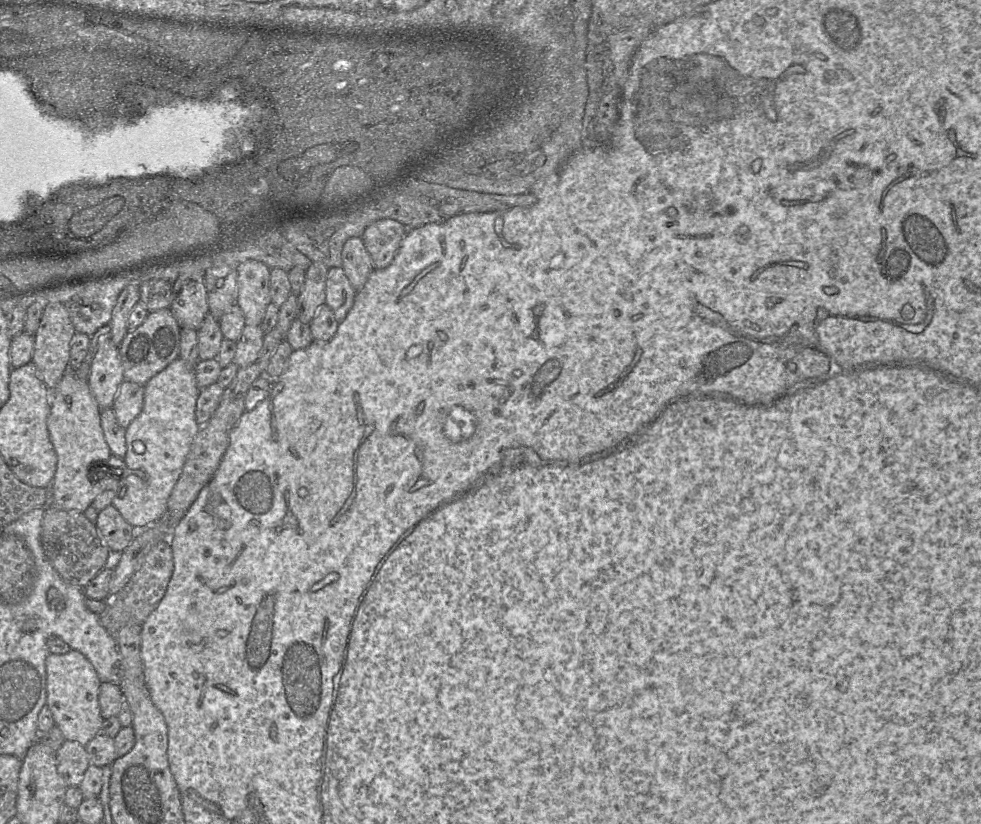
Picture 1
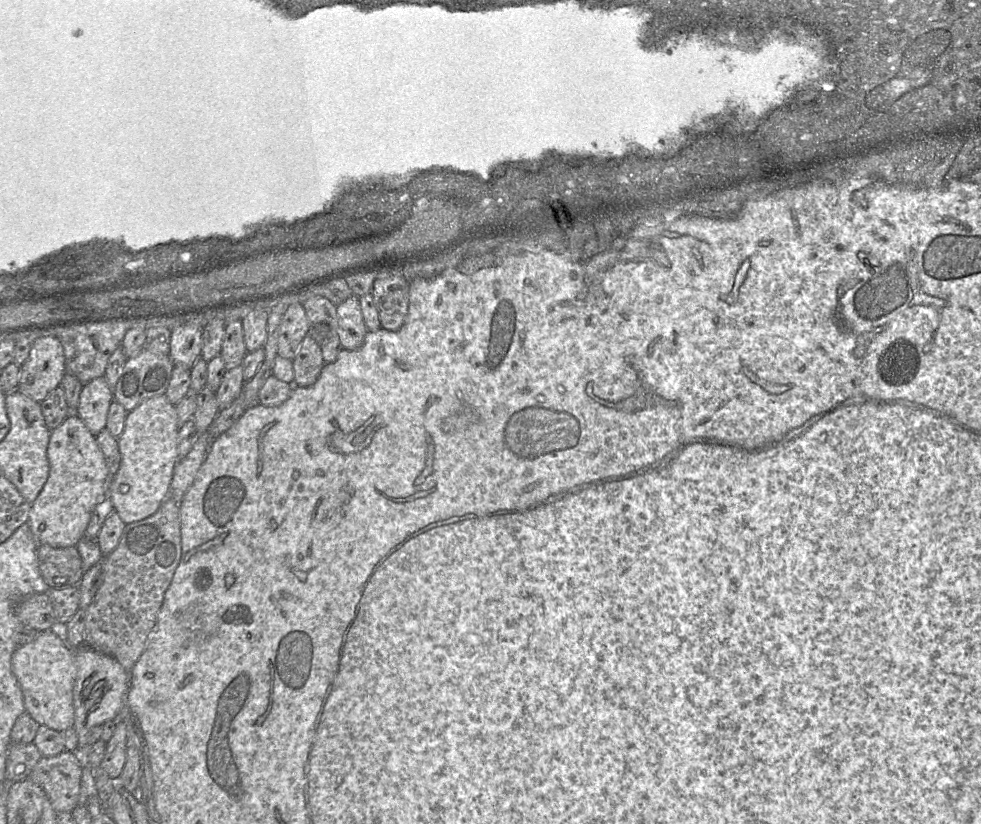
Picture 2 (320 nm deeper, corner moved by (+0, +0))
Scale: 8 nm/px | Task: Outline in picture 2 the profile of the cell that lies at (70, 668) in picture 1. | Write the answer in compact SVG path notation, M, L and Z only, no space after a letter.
M51 629L40 633L34 641L17 647L12 655L12 671L23 693L25 713L39 725L58 732L73 728L74 724L75 651L58 629Z

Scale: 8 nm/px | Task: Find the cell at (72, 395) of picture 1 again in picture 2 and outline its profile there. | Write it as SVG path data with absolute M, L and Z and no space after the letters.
M76 413L50 432L47 448L49 476L31 504L28 524L37 544L53 547L77 546L84 537L95 507L108 495L111 475L96 436Z

